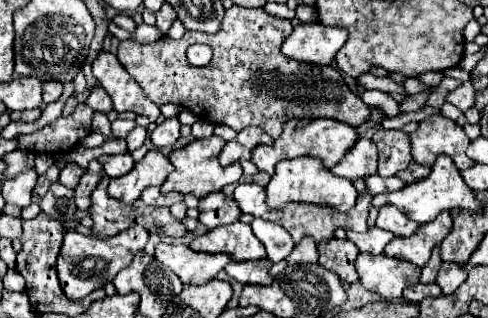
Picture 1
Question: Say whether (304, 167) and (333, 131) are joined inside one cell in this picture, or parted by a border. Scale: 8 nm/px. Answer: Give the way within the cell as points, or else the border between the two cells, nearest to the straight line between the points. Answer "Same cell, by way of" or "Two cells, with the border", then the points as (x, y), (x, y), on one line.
Two cells, with the border (270, 175), (275, 173), (275, 166), (279, 162), (305, 156), (320, 158), (323, 166), (331, 169)

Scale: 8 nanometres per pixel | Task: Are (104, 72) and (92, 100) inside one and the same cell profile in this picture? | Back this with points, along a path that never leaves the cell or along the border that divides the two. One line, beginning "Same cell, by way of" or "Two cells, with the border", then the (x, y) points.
Two cells, with the border (97, 85), (101, 86), (101, 88), (105, 92), (107, 92), (108, 97), (111, 97), (113, 109)

